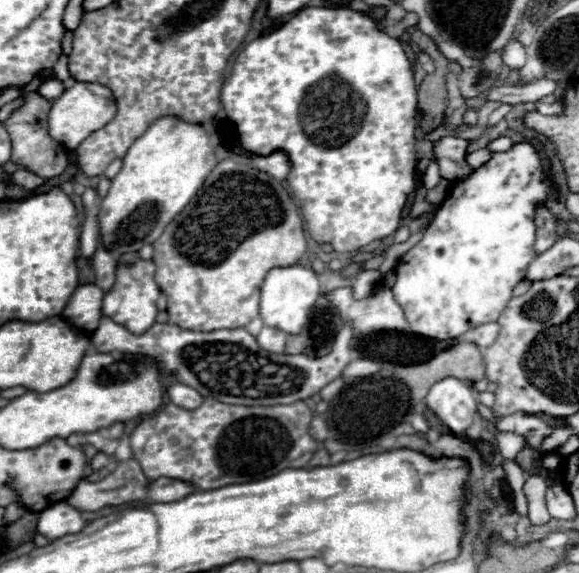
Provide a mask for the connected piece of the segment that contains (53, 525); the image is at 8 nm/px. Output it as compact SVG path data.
M66 502L48 506L46 510L42 510L38 520L38 532L50 540L62 538L66 534L78 534L78 530L82 530L84 526L86 522L82 520L80 512L68 506Z

